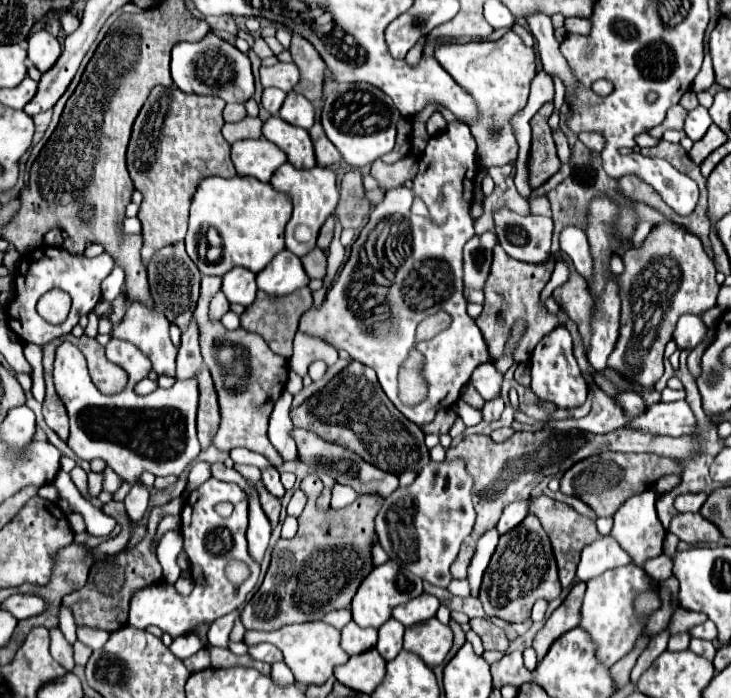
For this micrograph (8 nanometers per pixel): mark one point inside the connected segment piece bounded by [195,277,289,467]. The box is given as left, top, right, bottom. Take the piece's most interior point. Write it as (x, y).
(248, 375)

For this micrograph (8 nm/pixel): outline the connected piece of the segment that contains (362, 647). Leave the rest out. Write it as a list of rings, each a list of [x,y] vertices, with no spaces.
[[[353,621],[341,629],[341,647],[347,655],[359,655],[373,649],[377,643],[377,629],[363,629]]]

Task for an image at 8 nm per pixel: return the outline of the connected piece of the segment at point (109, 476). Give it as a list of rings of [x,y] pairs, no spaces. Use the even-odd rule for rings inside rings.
[[[109,467],[103,471],[103,475],[105,475],[103,489],[105,489],[105,491],[111,491],[111,493],[115,493],[115,491],[121,487],[123,479],[121,479],[117,473],[113,473],[113,469],[109,469]]]

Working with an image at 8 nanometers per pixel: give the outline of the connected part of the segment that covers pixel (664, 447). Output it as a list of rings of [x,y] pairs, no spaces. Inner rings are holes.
[[[517,431],[511,439],[505,443],[495,443],[487,435],[469,435],[465,437],[457,447],[451,447],[447,451],[447,459],[465,459],[467,469],[475,477],[473,487],[473,505],[477,511],[477,523],[475,531],[463,541],[463,547],[451,565],[451,575],[455,579],[467,577],[467,563],[471,561],[471,551],[475,551],[475,539],[487,527],[495,527],[499,521],[501,511],[519,499],[531,497],[531,489],[545,477],[545,475],[557,475],[559,471],[567,471],[571,465],[575,465],[579,459],[587,459],[591,455],[599,455],[603,451],[623,451],[623,453],[655,453],[663,457],[691,457],[697,451],[697,443],[693,437],[661,437],[661,435],[639,435],[639,431],[613,431],[611,435],[591,435],[587,431]]]

